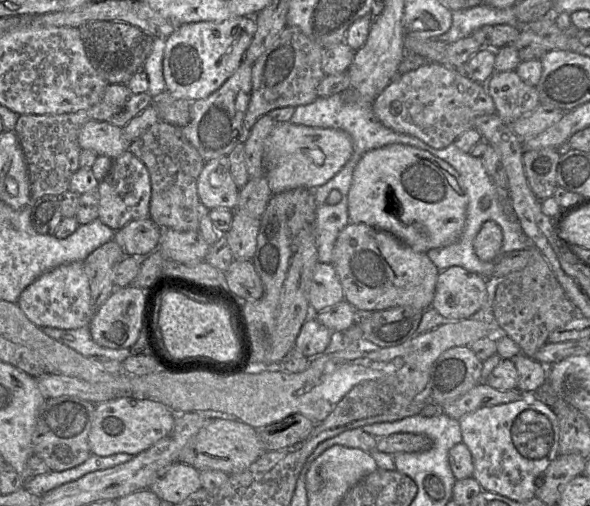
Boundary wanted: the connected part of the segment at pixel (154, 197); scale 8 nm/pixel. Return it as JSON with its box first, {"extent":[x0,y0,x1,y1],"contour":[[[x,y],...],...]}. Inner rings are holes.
{"extent":[128,120,205,231],"contour":[[[159,120],[130,142],[128,150],[148,169],[151,181],[149,217],[160,227],[176,231],[199,230],[197,183],[205,161],[185,138],[181,128]]]}

